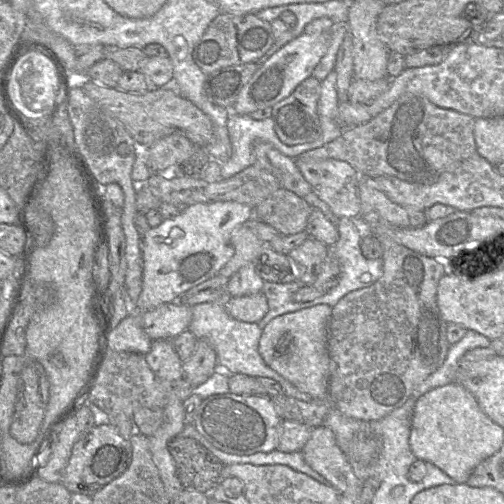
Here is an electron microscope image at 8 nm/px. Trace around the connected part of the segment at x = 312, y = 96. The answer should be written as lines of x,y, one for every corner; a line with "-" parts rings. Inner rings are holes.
311,75
289,96
271,107
274,130
281,142
298,145
312,142
320,136
317,112
320,94
321,81

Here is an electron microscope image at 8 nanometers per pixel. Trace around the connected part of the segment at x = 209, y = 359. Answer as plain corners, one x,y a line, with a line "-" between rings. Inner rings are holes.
198,340
191,357
182,364
183,379
199,386
214,373
216,365
217,356
213,348
205,341

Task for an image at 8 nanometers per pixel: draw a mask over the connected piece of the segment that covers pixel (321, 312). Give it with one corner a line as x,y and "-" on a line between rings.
319,304
273,318
262,330
258,351
264,362
314,400
328,400
331,360
327,350
327,324
332,307

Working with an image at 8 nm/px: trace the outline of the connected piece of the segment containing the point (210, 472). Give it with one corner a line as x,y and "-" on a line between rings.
183,435
168,442
183,490
209,494
221,482
224,464
198,441

